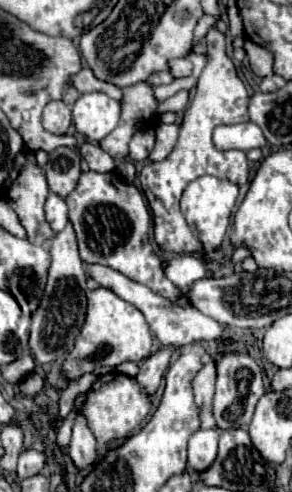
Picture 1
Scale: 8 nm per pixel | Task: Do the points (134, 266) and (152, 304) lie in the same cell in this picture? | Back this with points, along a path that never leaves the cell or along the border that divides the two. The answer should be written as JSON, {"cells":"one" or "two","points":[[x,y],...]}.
{"cells":"two","points":[[107,267],[119,271],[122,275],[132,279],[132,281],[137,281],[152,289],[154,293],[162,295],[162,297],[180,305]]}

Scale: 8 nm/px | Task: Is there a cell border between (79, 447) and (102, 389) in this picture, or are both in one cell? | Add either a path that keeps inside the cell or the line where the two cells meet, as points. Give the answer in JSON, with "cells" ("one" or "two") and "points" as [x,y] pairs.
{"cells":"two","points":[[85,394],[80,413],[87,420],[88,427],[96,438],[99,455]]}

